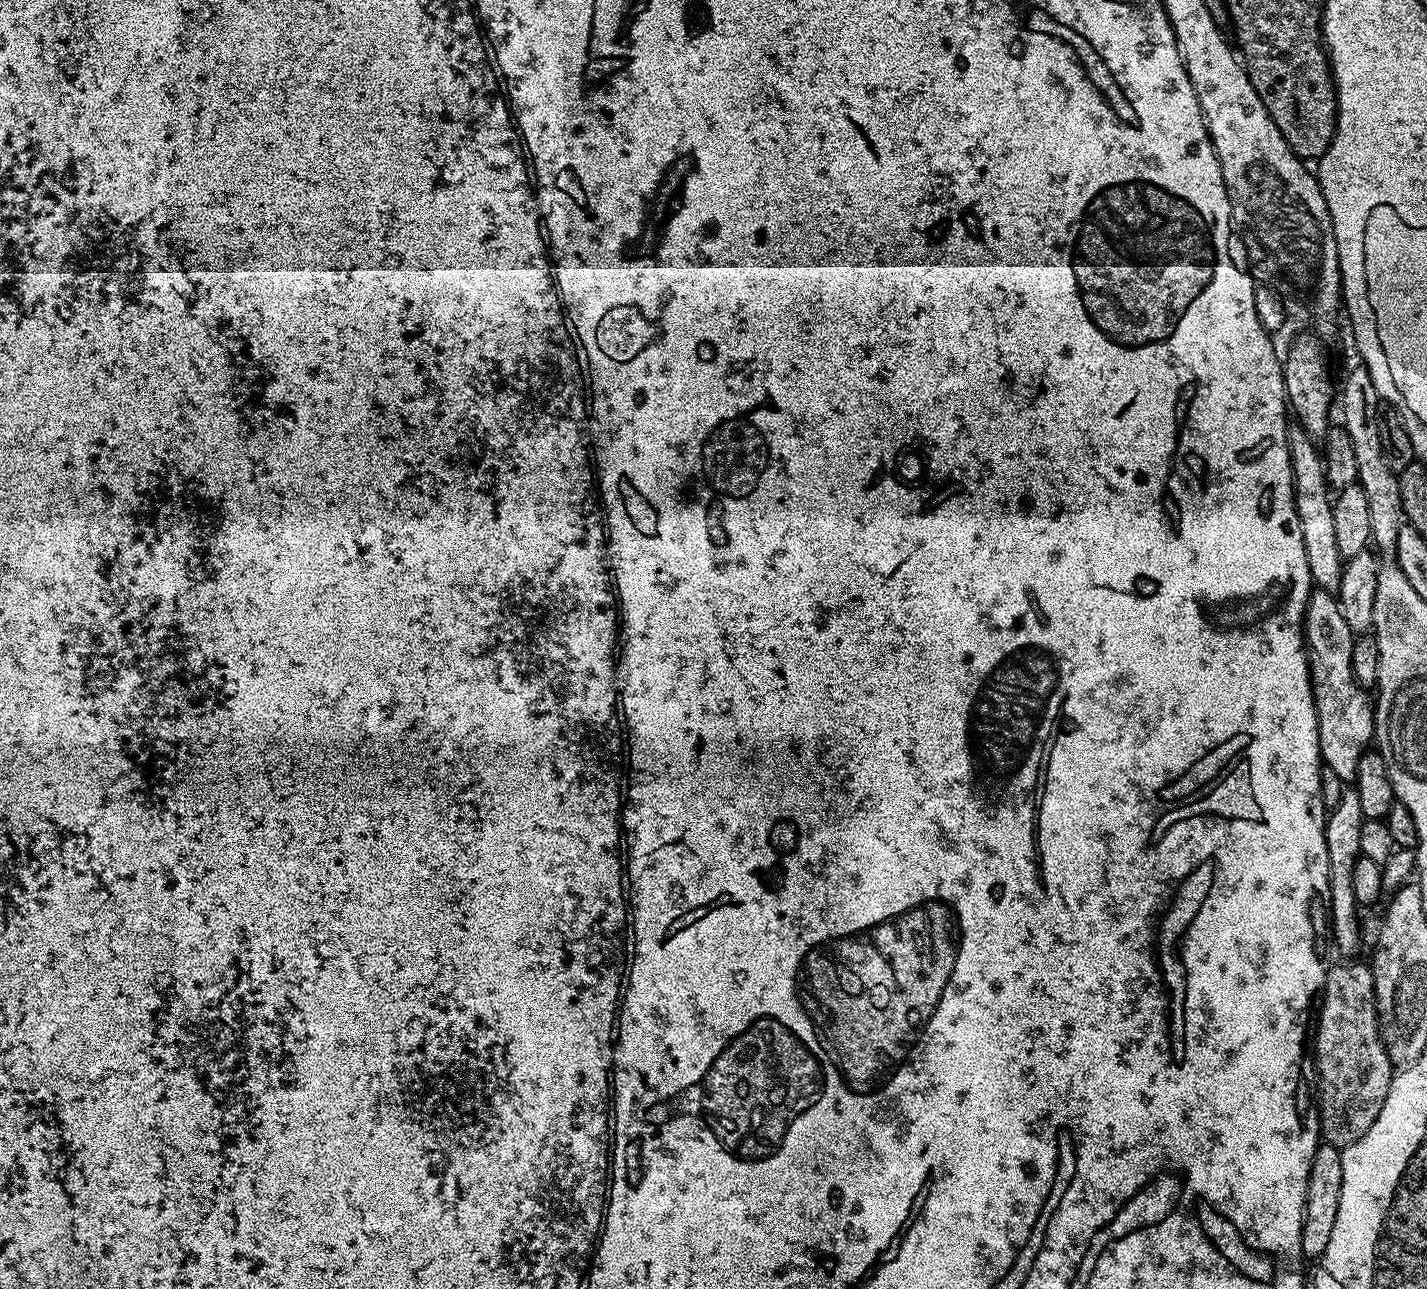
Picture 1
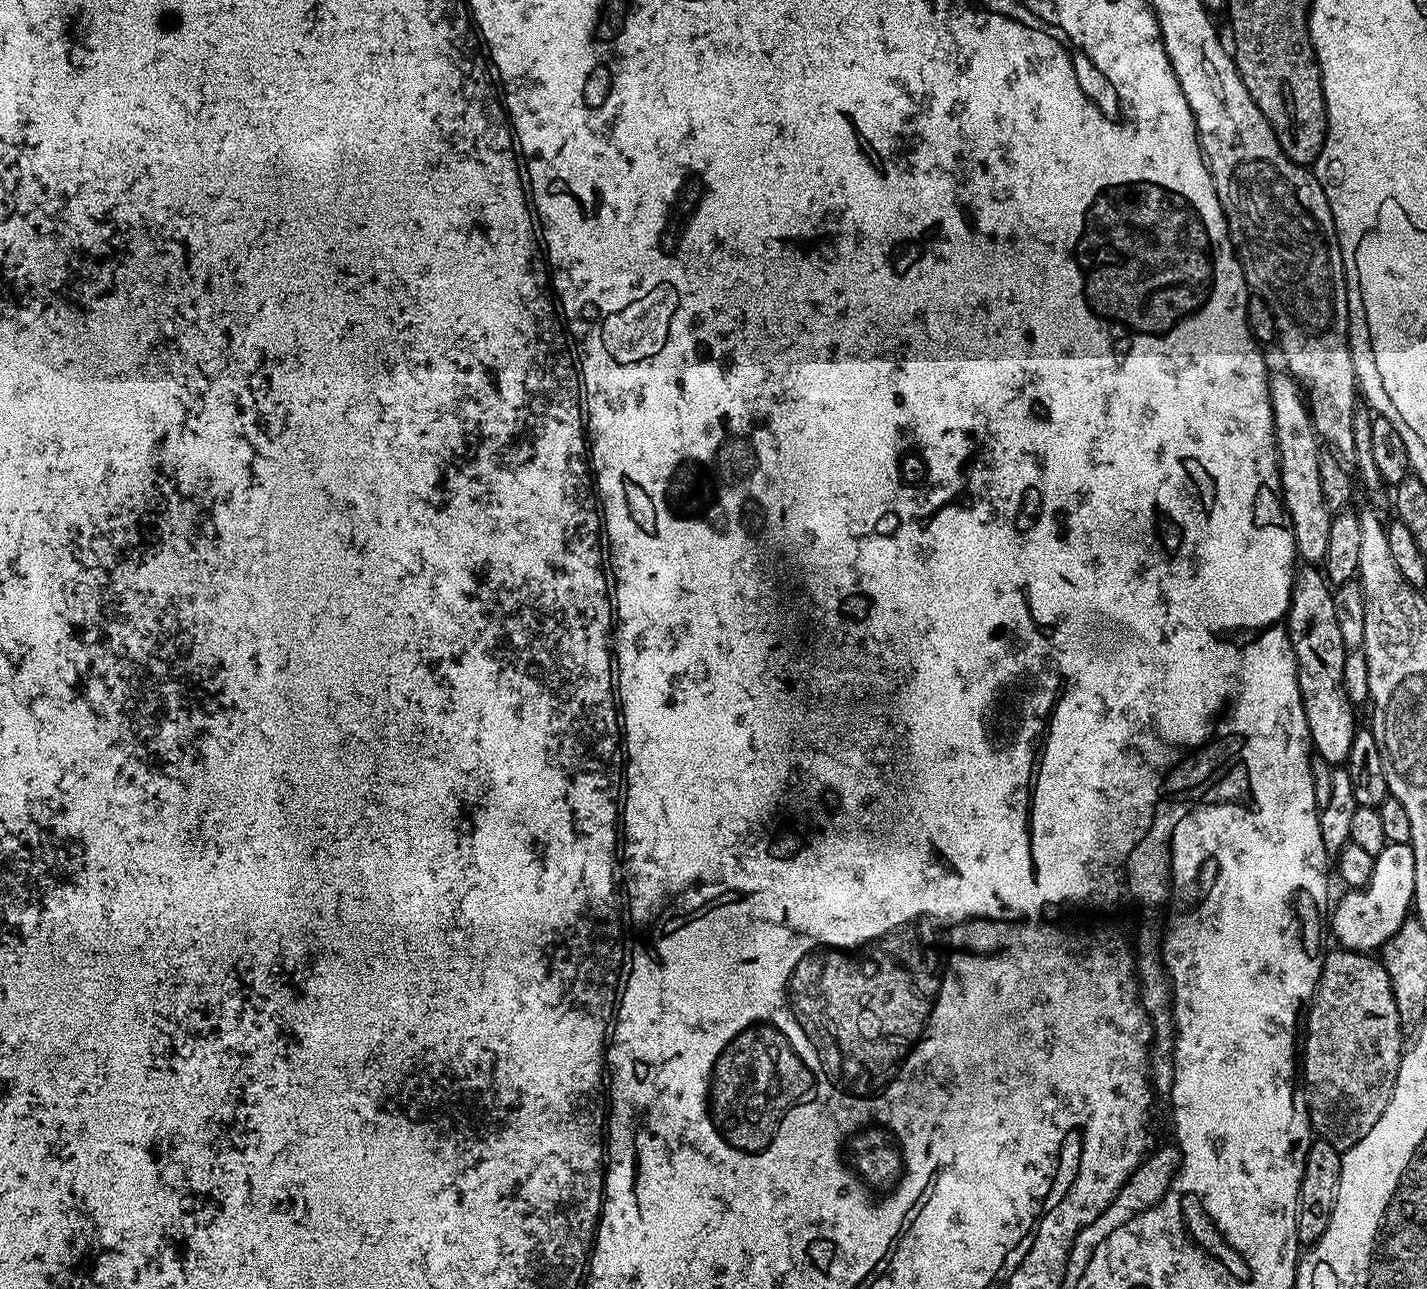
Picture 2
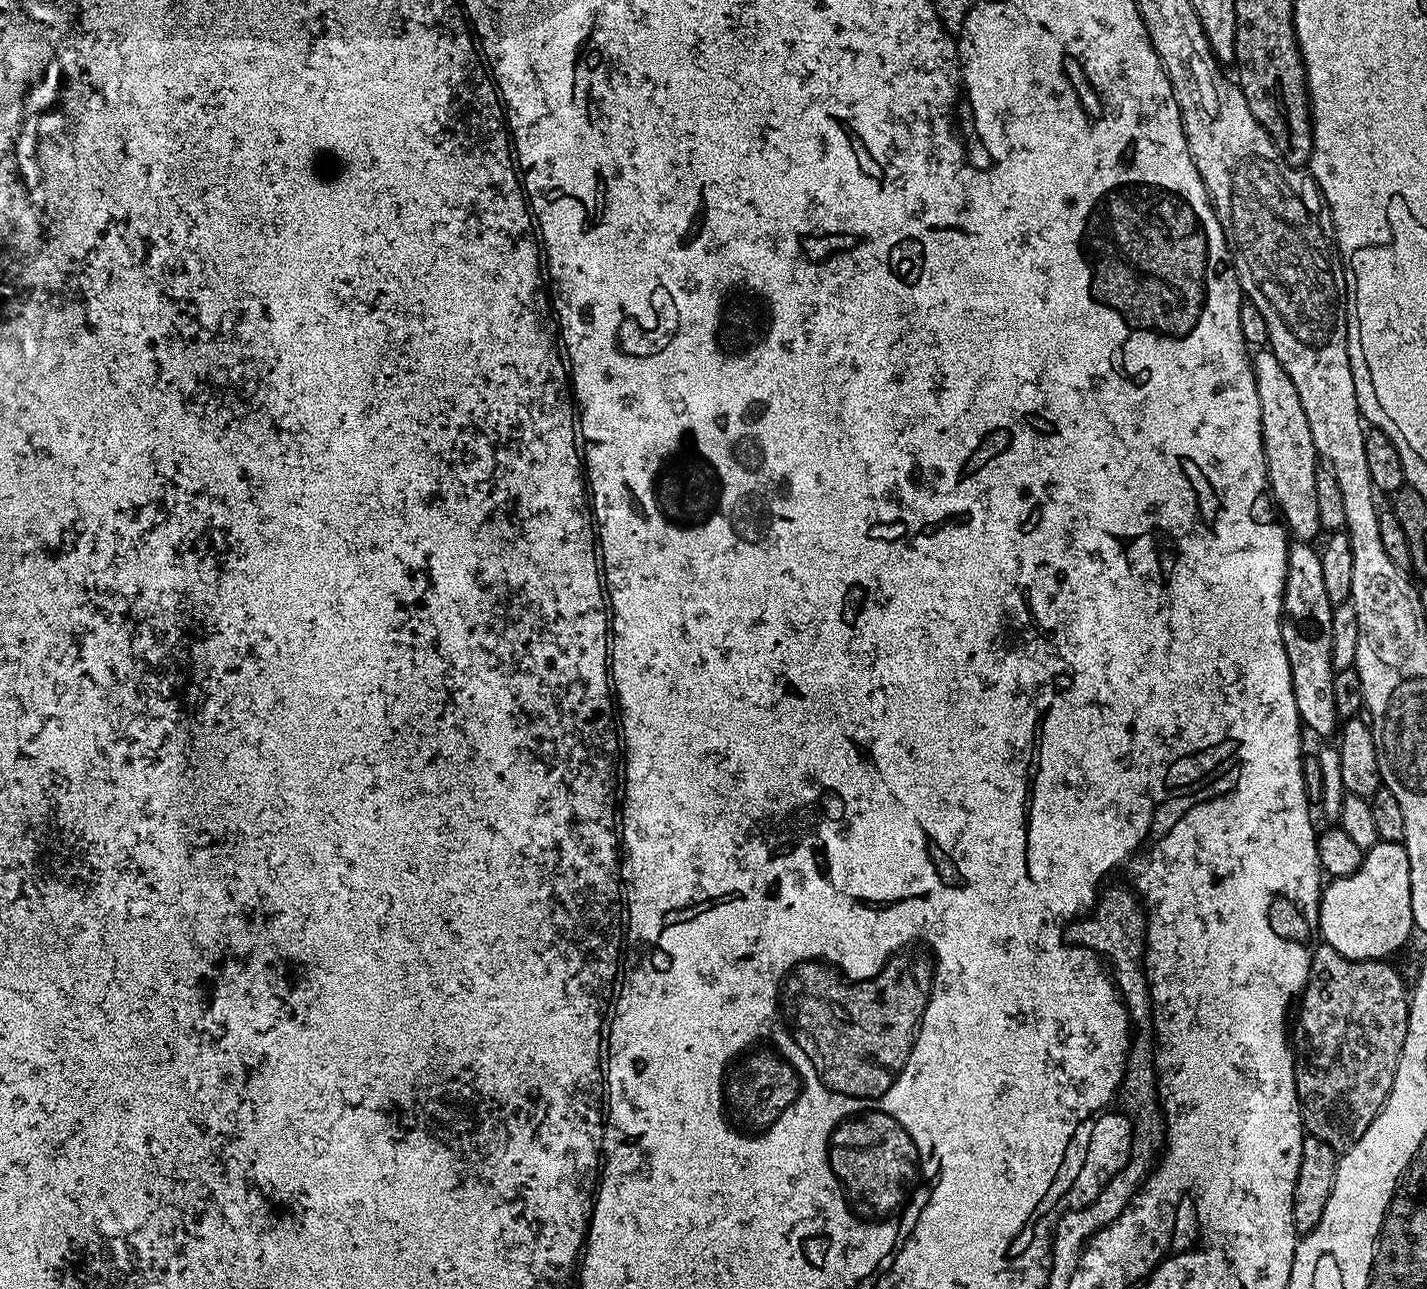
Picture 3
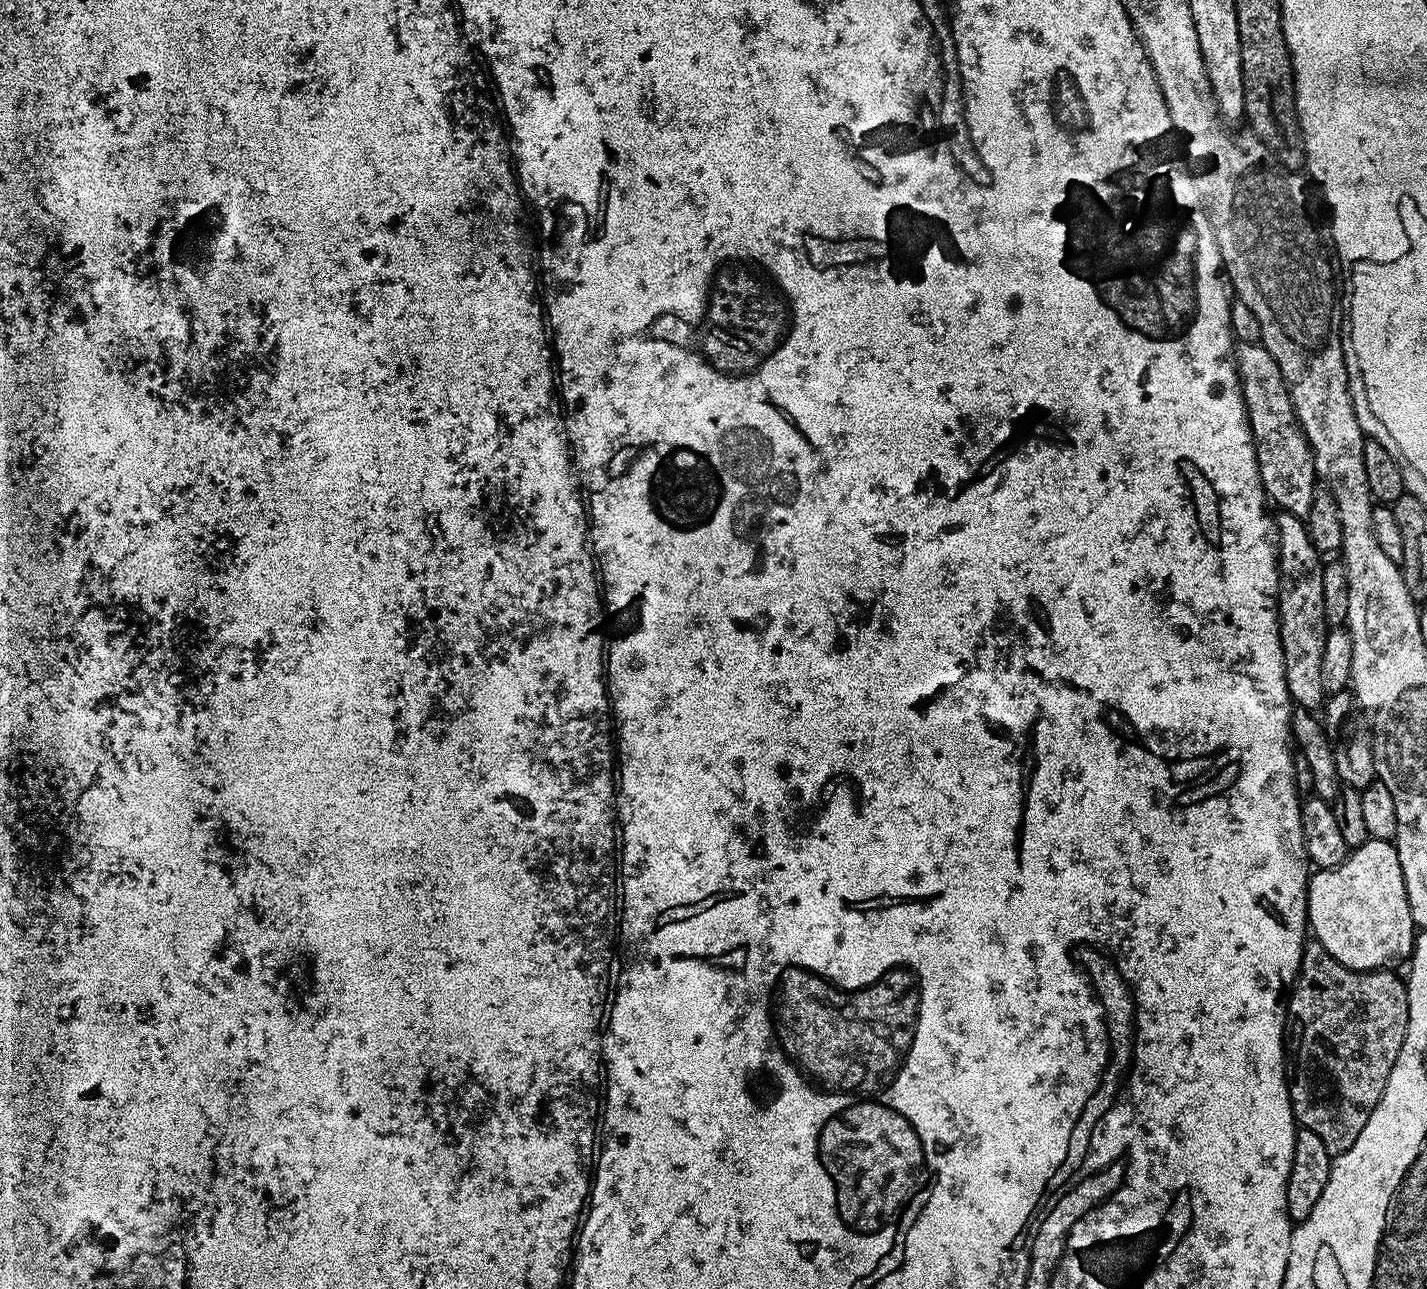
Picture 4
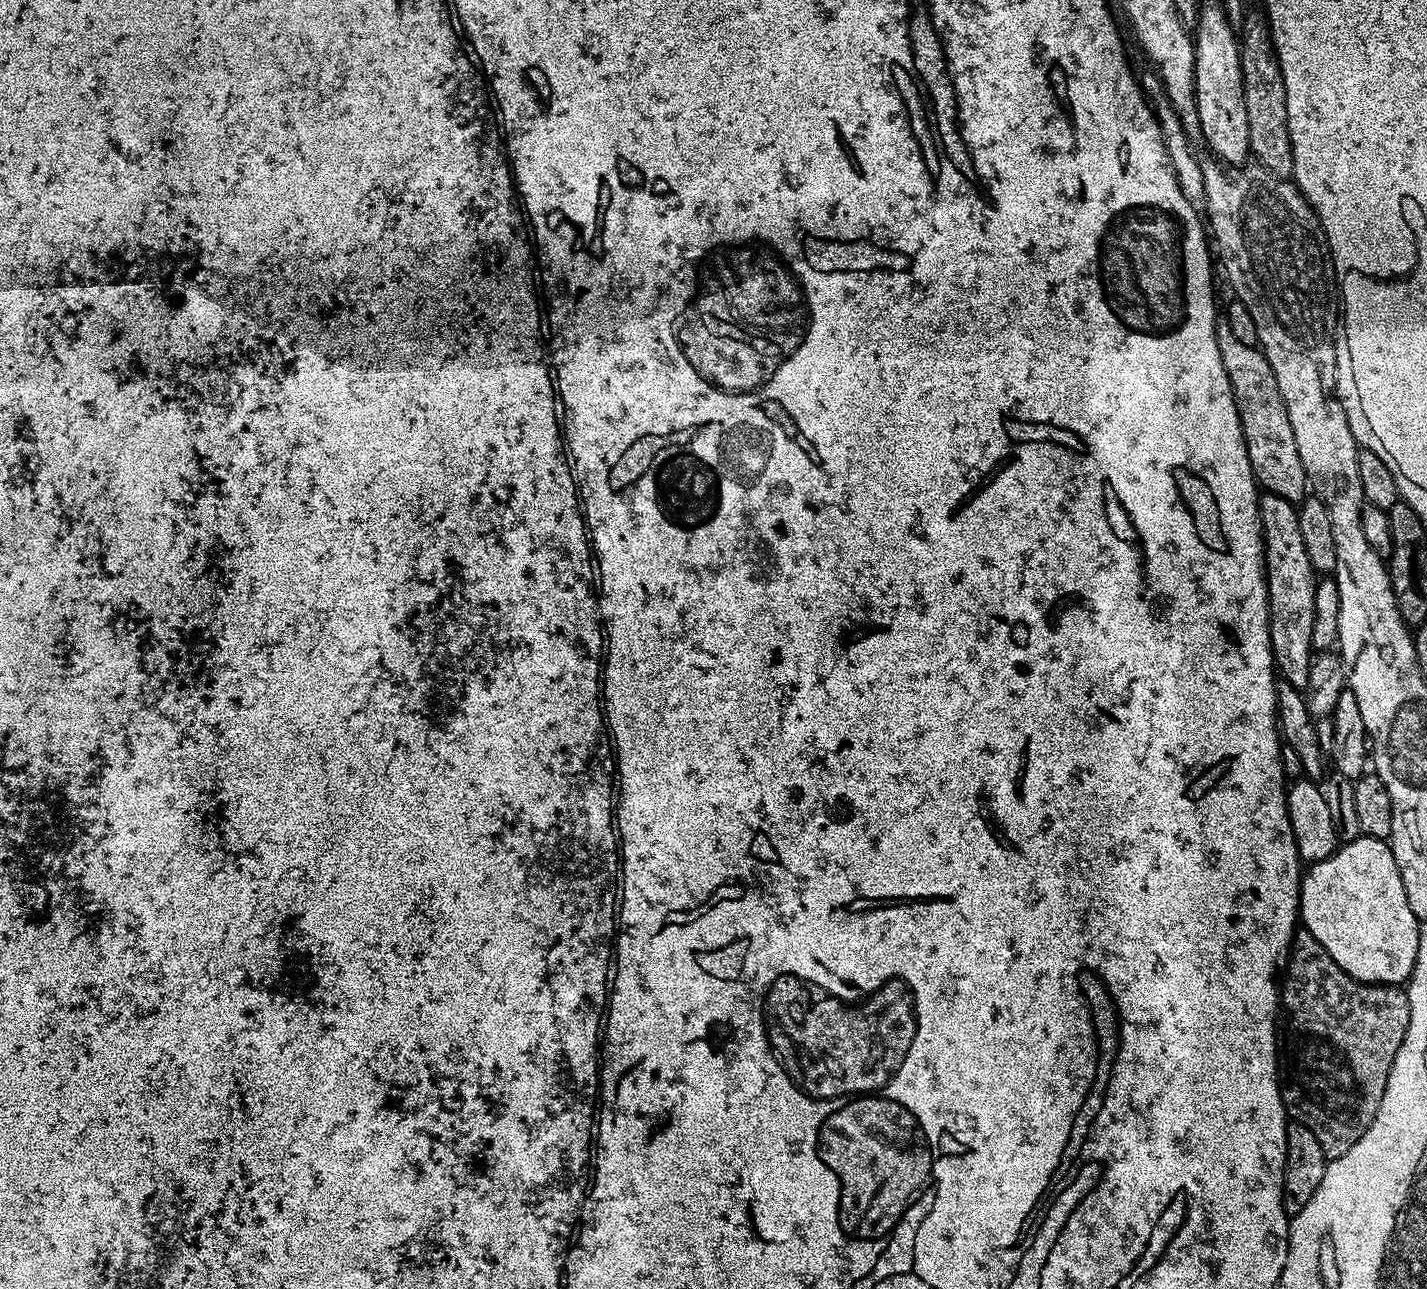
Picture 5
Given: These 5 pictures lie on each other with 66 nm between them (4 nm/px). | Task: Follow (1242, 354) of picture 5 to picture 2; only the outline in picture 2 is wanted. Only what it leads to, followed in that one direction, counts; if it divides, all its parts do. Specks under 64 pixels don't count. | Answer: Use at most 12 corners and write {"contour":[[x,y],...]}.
{"contour":[[1291,372],[1268,378],[1280,494],[1305,565],[1330,539],[1321,437]]}

